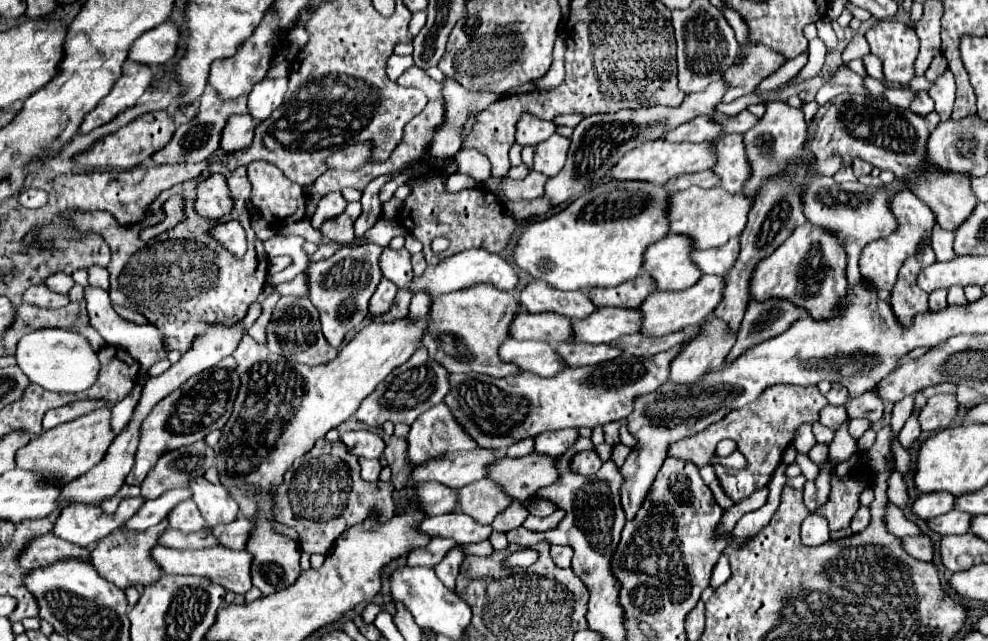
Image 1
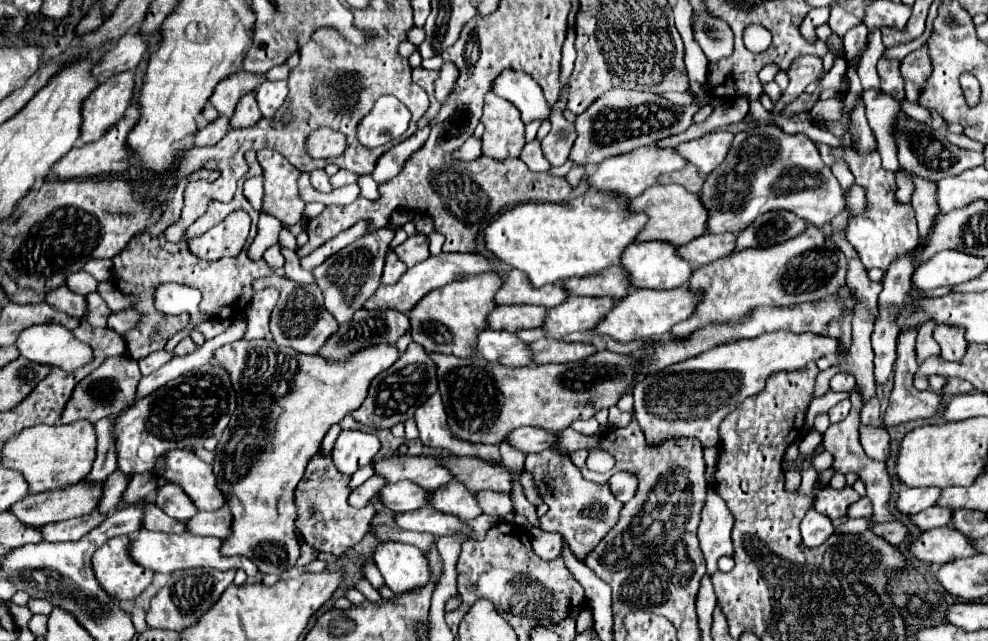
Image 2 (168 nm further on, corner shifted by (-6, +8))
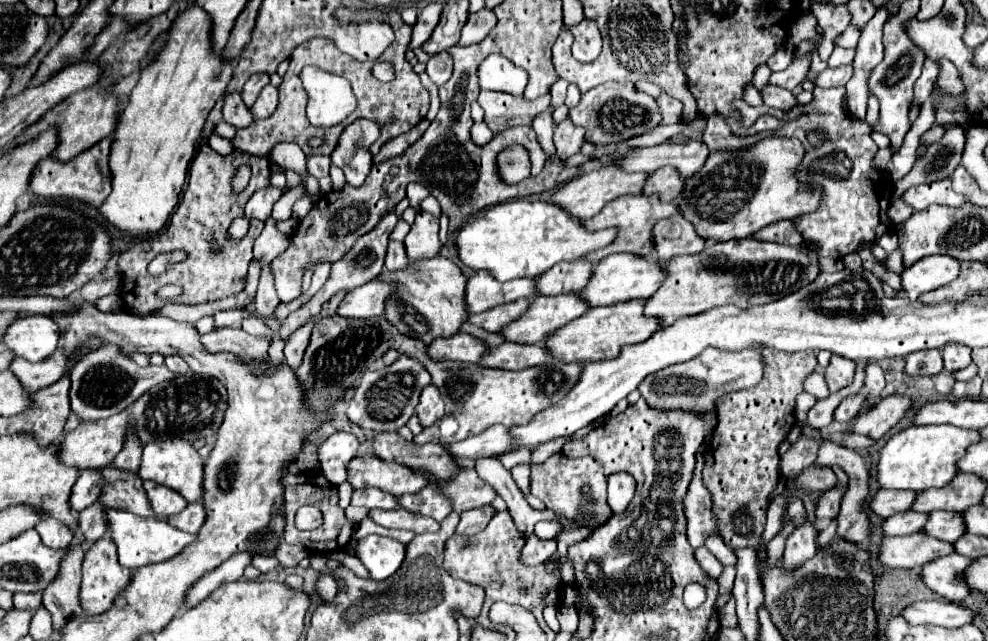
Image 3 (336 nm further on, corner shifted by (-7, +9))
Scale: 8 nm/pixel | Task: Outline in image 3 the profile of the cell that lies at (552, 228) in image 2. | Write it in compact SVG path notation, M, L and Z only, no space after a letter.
M516 199L498 203L464 225L456 235L456 245L460 259L468 267L476 271L488 269L498 281L510 281L516 277L536 279L560 261L576 261L590 251L604 249L616 235L616 227L586 231L580 219L564 213L564 209L554 203Z

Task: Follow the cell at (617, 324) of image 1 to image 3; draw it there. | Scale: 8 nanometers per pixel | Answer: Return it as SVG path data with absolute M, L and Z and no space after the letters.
M576 293L546 297L540 295L530 303L524 317L512 321L502 335L516 343L542 343L554 335L560 327L568 325L576 317L582 317L590 309L588 301Z

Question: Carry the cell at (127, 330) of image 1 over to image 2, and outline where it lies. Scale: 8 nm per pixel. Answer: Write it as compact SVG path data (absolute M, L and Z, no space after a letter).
M123 310L123 312L113 312L111 318L107 320L107 326L117 334L125 334L125 330L133 328L137 322L139 322L137 310Z

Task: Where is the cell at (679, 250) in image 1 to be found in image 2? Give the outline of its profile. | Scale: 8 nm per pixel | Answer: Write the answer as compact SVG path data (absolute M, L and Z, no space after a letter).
M643 242L643 244L631 244L627 250L623 250L623 270L629 276L629 282L633 288L651 288L651 290L663 290L663 288L679 288L685 286L693 268L689 262L679 258L675 254L675 248L667 242Z

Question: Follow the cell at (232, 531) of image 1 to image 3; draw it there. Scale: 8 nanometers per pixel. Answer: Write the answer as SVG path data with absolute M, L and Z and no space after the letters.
M190 503L182 513L170 515L168 523L186 533L198 533L206 521L206 509L202 503Z

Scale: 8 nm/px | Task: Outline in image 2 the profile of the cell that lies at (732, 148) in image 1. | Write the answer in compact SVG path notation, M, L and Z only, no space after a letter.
M715 132L715 134L705 134L697 140L689 140L683 142L679 146L675 146L673 150L685 158L687 162L695 164L699 174L709 174L711 170L715 170L727 156L729 146L731 146L733 134L729 132Z

